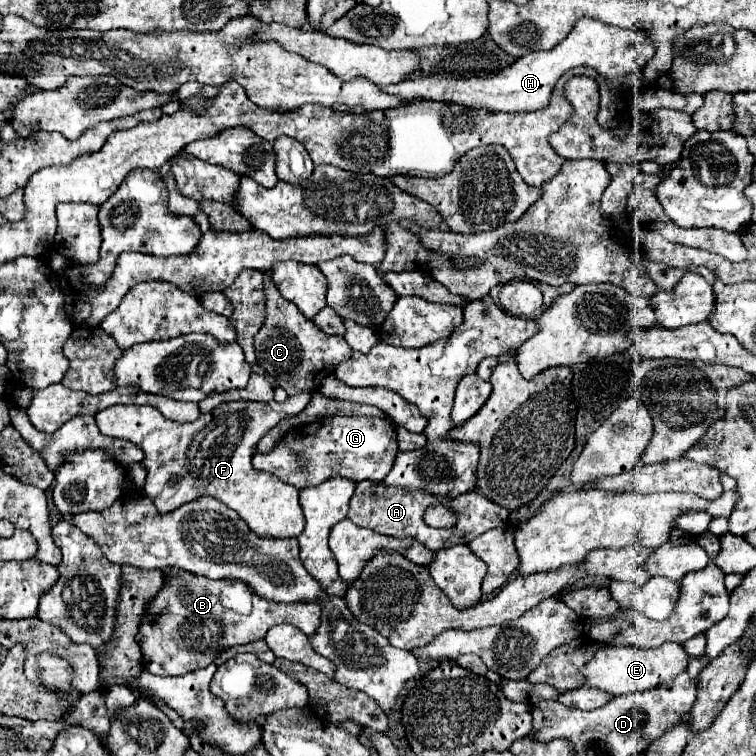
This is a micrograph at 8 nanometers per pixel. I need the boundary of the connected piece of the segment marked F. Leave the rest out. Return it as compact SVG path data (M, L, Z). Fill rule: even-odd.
M315 390L299 392L285 402L271 400L265 404L225 402L189 424L171 422L153 406L109 406L97 412L95 420L105 436L131 440L145 452L141 460L147 470L143 490L161 514L169 514L201 496L211 496L235 510L259 538L297 538L305 528L299 490L269 472L255 470L251 456L259 438L279 420L299 414L313 394Z

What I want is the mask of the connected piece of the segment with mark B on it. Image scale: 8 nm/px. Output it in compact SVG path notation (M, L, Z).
M185 574L177 582L163 586L149 614L139 624L145 646L141 646L145 668L159 676L183 676L197 668L211 664L221 652L237 644L263 640L267 630L277 624L291 624L303 634L313 636L319 628L321 604L277 604L259 598L245 582L239 580L211 580L205 576Z

